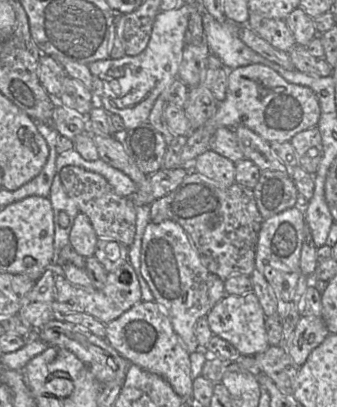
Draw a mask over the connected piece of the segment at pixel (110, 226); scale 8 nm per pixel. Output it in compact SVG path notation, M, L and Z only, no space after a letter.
M65 166L59 172L61 183L68 196L76 203L80 213L86 215L98 237L112 238L126 246L131 246L136 234L136 211L130 200L118 195L100 174L77 166Z

